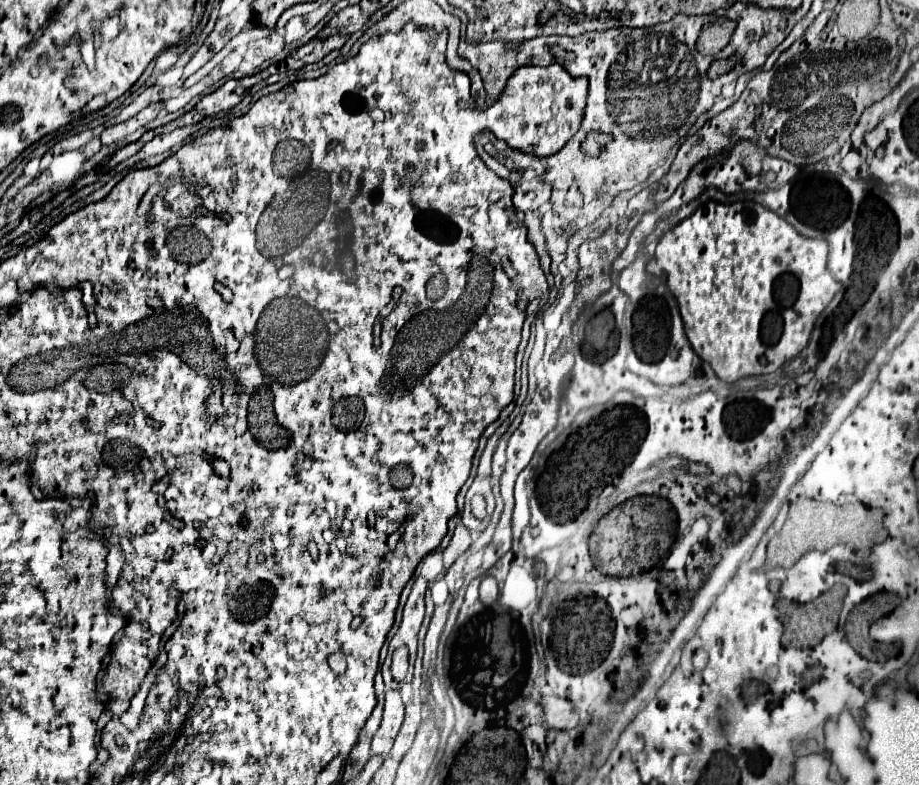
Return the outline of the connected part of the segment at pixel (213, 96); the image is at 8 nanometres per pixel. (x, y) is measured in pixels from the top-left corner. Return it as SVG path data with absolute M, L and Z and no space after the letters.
M248 77L246 79L238 79L238 81L236 79L228 79L214 93L204 95L196 103L196 107L192 111L188 111L186 115L180 117L182 119L182 127L184 125L200 123L204 117L210 117L210 115L216 115L220 111L226 111L226 109L236 107L244 99L244 95L248 93L248 87L252 87L250 81L248 81Z

